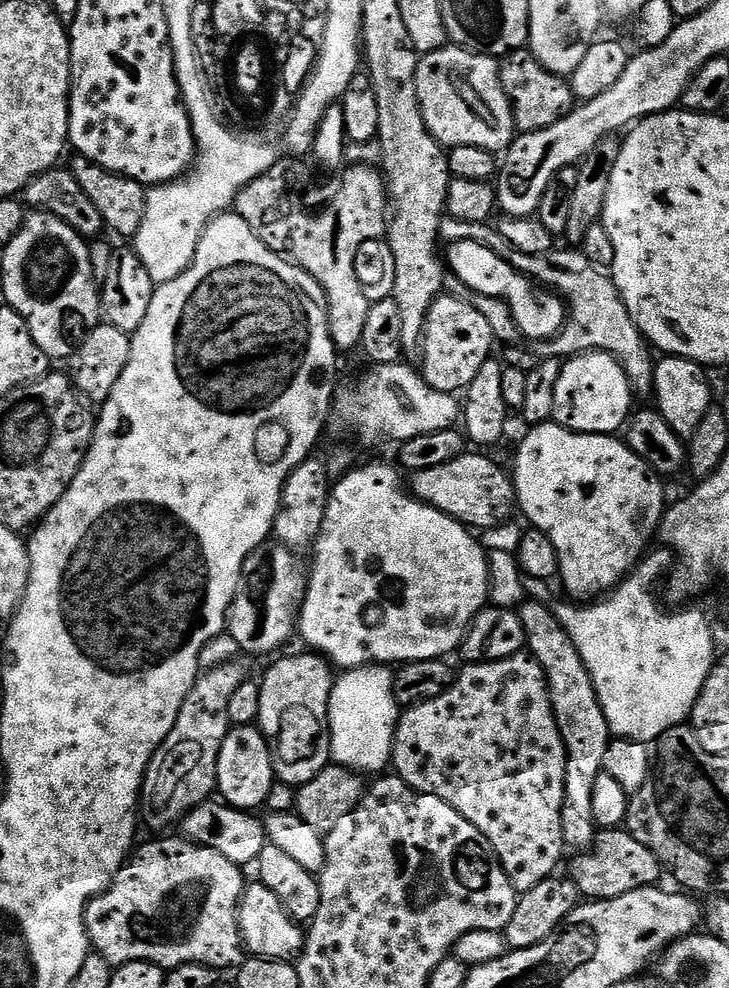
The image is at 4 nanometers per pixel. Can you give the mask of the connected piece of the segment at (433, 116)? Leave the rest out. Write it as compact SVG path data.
M445 46L423 53L416 71L416 85L422 118L426 122L428 132L445 149L478 146L487 152L500 154L516 139L516 113L512 111L512 102L500 81L500 60L497 57L486 56L483 52L472 52L469 48L459 46Z

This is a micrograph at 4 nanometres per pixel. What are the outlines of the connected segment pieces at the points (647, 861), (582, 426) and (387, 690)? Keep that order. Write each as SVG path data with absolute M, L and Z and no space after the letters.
M604 830L597 835L594 847L584 850L572 864L570 879L576 884L581 897L589 901L609 900L630 896L640 888L650 888L661 883L662 865L641 842L636 841L627 830Z
M581 352L563 361L558 386L554 386L552 420L572 432L595 436L616 434L633 415L634 389L624 368L608 352Z
M370 664L367 668L344 670L335 677L328 707L328 729L332 739L331 763L341 768L351 768L353 772L383 773L392 762L392 744L396 740L396 725L400 722L402 709L394 698L392 681L394 672L391 667Z

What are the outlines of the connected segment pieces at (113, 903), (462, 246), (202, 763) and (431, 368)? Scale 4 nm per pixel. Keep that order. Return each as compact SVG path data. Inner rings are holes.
M187 838L152 839L156 840L149 844L141 843L133 851L108 891L88 901L84 923L88 926L91 947L113 966L145 960L165 970L183 964L235 969L246 956L244 938L240 934L240 897L246 887L244 876L240 873L243 872L241 865L230 862L230 858L222 858L218 850L210 850Z
M460 240L447 245L446 268L457 276L459 283L478 294L490 294L490 298L498 298L512 311L513 321L520 330L521 337L529 341L534 338L551 340L557 336L566 323L566 305L556 293L538 284L528 276L518 274L510 262L502 262L502 258L478 241Z
M231 660L205 671L188 695L180 717L174 722L170 734L162 742L162 746L152 756L148 771L144 774L142 789L142 820L153 828L153 833L160 834L163 828L171 824L179 825L184 817L199 804L205 803L208 796L217 791L216 767L218 754L228 733L230 721L225 713L229 706L230 695L247 679L245 668ZM200 708L220 711L220 717L212 716L208 724L199 720Z
M441 294L428 311L428 320L424 324L422 375L430 386L434 386L434 390L463 393L474 382L483 364L493 355L492 344L494 337L490 324L486 318L482 318L482 314L478 314L478 310L474 310L474 306L450 294Z

